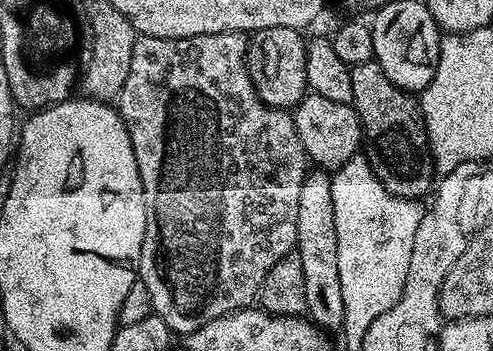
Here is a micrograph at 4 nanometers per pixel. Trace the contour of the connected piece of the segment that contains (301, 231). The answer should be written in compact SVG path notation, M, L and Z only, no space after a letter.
M313 169L299 185L299 217L295 221L297 245L295 254L303 265L305 311L326 332L344 328L343 285L339 285L339 237L335 237L335 201L331 199L331 175L324 169Z

